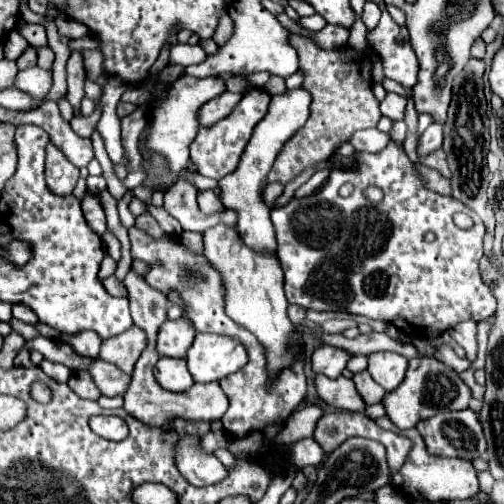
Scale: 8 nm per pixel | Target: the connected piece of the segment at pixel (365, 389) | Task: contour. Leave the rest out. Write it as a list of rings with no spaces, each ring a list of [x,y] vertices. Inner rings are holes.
[[[360,371],[360,373],[354,373],[354,383],[356,383],[356,389],[358,393],[362,395],[362,399],[366,401],[366,405],[374,405],[374,403],[380,403],[380,399],[384,397],[384,389],[370,377],[368,371]]]

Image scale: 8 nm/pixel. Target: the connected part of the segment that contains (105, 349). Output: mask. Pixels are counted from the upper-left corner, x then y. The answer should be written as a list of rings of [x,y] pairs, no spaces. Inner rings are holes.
[[[134,325],[132,329],[124,331],[122,335],[102,341],[100,357],[104,361],[110,361],[110,363],[118,365],[128,375],[132,375],[134,363],[138,361],[144,347],[146,347],[146,335],[144,335],[144,331],[140,327]]]

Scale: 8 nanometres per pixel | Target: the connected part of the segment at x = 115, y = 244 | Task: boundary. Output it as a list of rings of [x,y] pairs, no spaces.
[[[106,229],[106,233],[102,235],[102,241],[104,241],[106,253],[108,253],[114,261],[120,261],[120,241],[118,241],[118,237],[116,237],[110,229]]]

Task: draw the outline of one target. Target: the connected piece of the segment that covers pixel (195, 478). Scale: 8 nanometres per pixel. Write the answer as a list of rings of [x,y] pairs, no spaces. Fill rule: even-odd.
[[[178,433],[178,443],[174,445],[174,461],[176,461],[178,471],[182,473],[182,477],[186,477],[188,483],[192,483],[194,487],[208,487],[226,477],[226,467],[212,453],[208,453],[200,447],[200,439],[202,439],[200,435]]]

